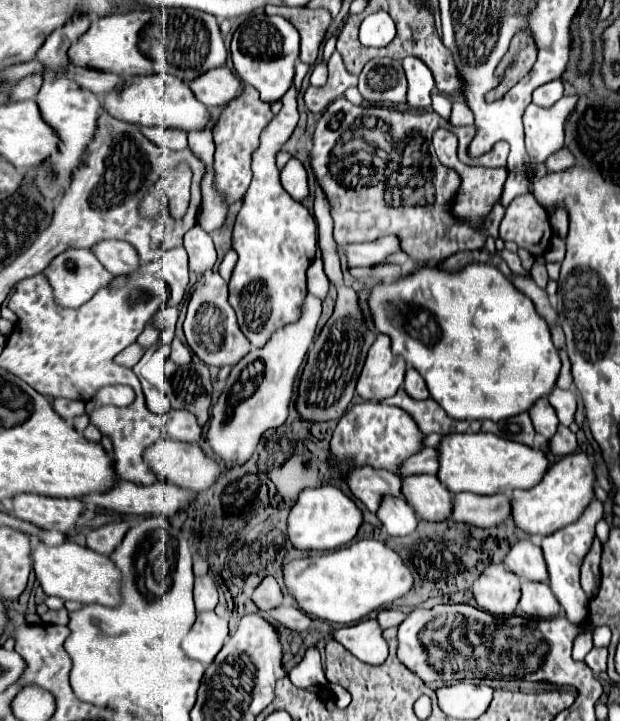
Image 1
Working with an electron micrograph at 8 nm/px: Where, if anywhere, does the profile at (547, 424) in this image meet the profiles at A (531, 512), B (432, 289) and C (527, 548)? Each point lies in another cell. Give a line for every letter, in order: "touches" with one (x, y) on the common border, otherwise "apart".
A: apart
B: touches (537, 401)
C: apart

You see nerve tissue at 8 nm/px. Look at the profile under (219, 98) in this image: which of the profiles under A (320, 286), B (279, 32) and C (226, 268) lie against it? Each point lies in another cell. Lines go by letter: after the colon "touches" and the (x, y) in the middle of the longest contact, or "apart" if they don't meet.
A: apart
B: touches (237, 76)
C: apart

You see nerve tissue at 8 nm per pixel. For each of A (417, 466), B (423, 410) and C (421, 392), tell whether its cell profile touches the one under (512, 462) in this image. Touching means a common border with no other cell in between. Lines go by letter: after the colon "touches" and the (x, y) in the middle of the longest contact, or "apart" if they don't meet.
A: touches (438, 461)
B: touches (455, 432)
C: apart

